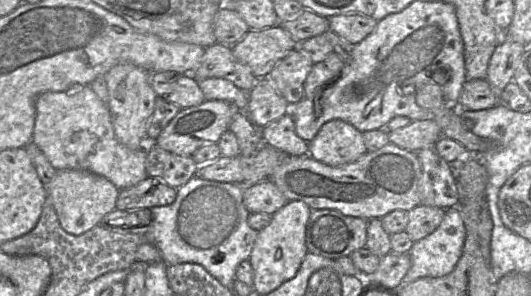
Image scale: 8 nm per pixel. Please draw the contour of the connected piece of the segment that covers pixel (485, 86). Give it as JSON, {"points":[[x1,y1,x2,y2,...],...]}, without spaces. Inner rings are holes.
{"points":[[486,79,465,81,458,99,460,110,484,110,499,103,499,94]]}

